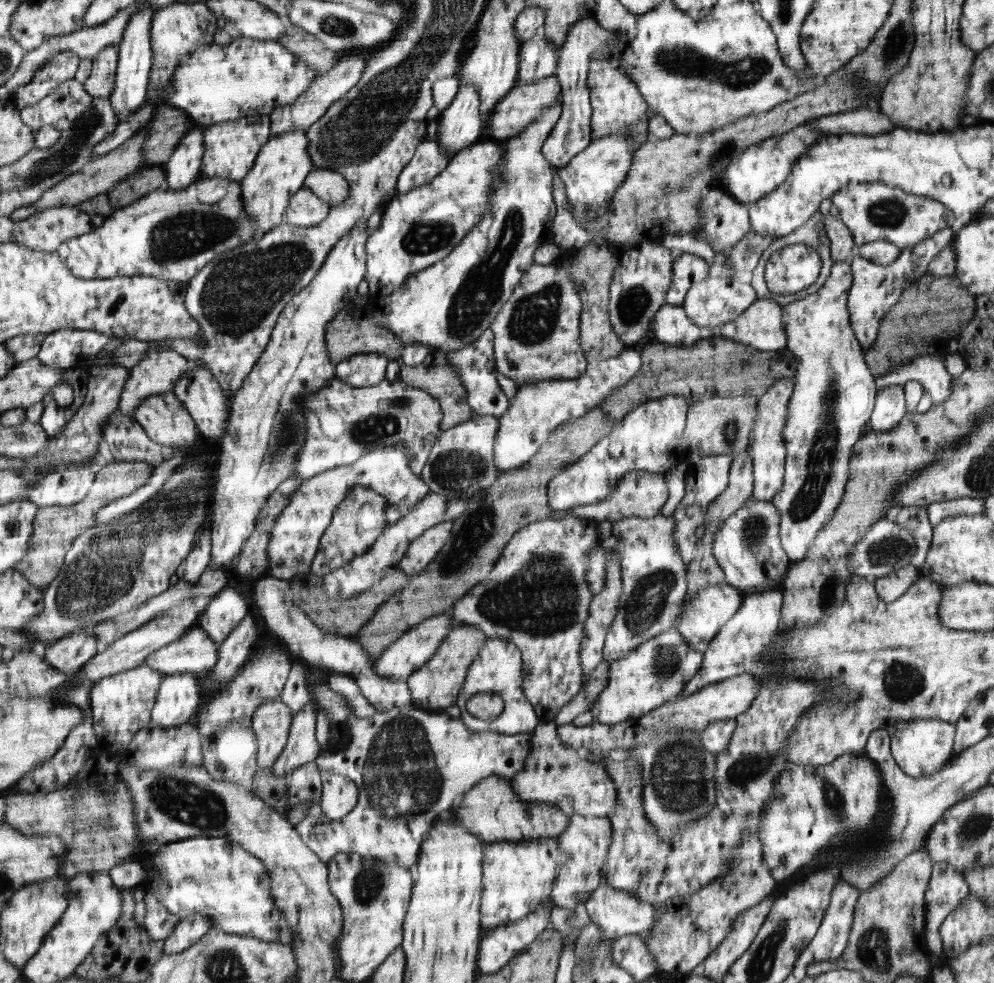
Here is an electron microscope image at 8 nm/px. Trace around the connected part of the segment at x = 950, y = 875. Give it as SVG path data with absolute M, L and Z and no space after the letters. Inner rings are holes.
M943 862L932 864L931 876L923 897L923 938L936 966L943 964L939 925L964 901L967 894L969 893L964 878L951 865Z

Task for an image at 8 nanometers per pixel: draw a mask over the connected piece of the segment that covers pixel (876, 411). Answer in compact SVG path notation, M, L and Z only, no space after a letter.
M886 385L876 392L873 410L868 419L870 430L890 430L906 413L902 386Z

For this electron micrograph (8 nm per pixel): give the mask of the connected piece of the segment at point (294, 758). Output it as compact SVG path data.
M314 700L302 706L301 710L293 712L291 726L288 730L288 738L284 750L279 758L272 764L272 772L276 778L282 778L301 764L313 762L319 754L324 752L316 739L316 716L319 709Z

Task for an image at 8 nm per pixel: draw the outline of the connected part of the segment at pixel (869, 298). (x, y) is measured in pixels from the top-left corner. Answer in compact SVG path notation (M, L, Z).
M949 226L934 232L929 238L914 244L911 248L900 249L898 258L889 266L881 266L858 255L857 247L851 249L850 271L852 276L851 288L847 295L846 307L849 313L849 324L851 332L861 348L862 354L871 350L871 344L875 342L878 334L878 325L882 316L888 311L903 294L905 288L909 287L927 272L929 261L950 243L952 230Z

